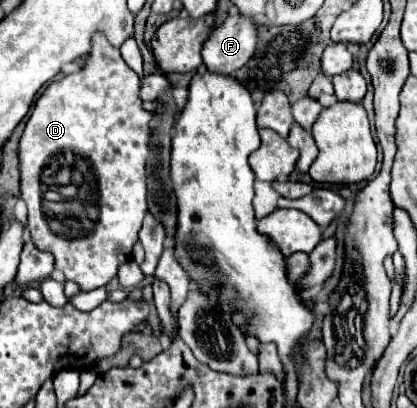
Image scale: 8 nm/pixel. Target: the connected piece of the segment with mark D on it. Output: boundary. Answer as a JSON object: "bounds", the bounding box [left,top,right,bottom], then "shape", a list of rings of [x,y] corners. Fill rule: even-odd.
{"bounds":[19,32,153,292],"shape":[[[97,32],[97,36],[93,36],[93,48],[89,52],[89,58],[85,62],[85,66],[75,72],[75,74],[69,74],[69,76],[63,76],[61,80],[57,82],[51,82],[43,96],[37,98],[35,106],[33,106],[33,112],[31,112],[31,118],[25,126],[25,132],[23,132],[23,138],[21,138],[21,144],[19,144],[19,172],[21,172],[21,198],[25,200],[27,208],[29,208],[29,220],[27,220],[27,226],[29,226],[29,232],[31,232],[31,240],[33,244],[43,250],[43,252],[51,252],[55,256],[55,270],[63,272],[67,280],[73,280],[79,284],[79,290],[81,292],[89,292],[89,290],[95,290],[95,288],[101,288],[101,286],[107,286],[109,280],[113,280],[117,276],[117,268],[131,258],[131,248],[133,244],[137,242],[137,234],[141,230],[141,224],[143,224],[143,218],[145,218],[145,212],[147,212],[147,188],[145,188],[145,160],[147,160],[147,154],[149,154],[149,148],[147,148],[147,140],[151,136],[151,130],[149,130],[149,122],[153,118],[151,112],[145,112],[141,108],[141,98],[137,96],[139,92],[139,76],[127,66],[127,62],[123,60],[119,48],[111,46],[105,36],[101,36],[101,32]],[[61,178],[71,178],[71,188],[69,186],[61,186]],[[45,194],[69,194],[65,196],[63,200],[47,200]]]}

